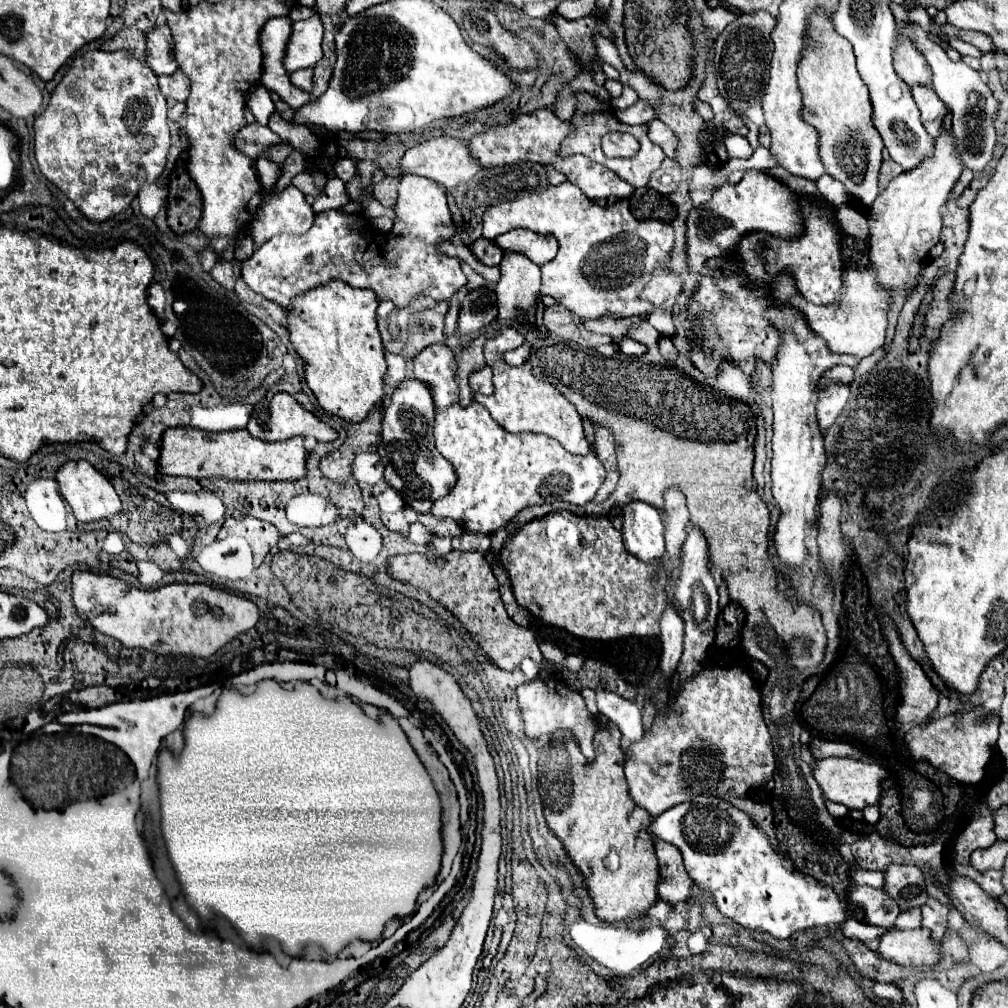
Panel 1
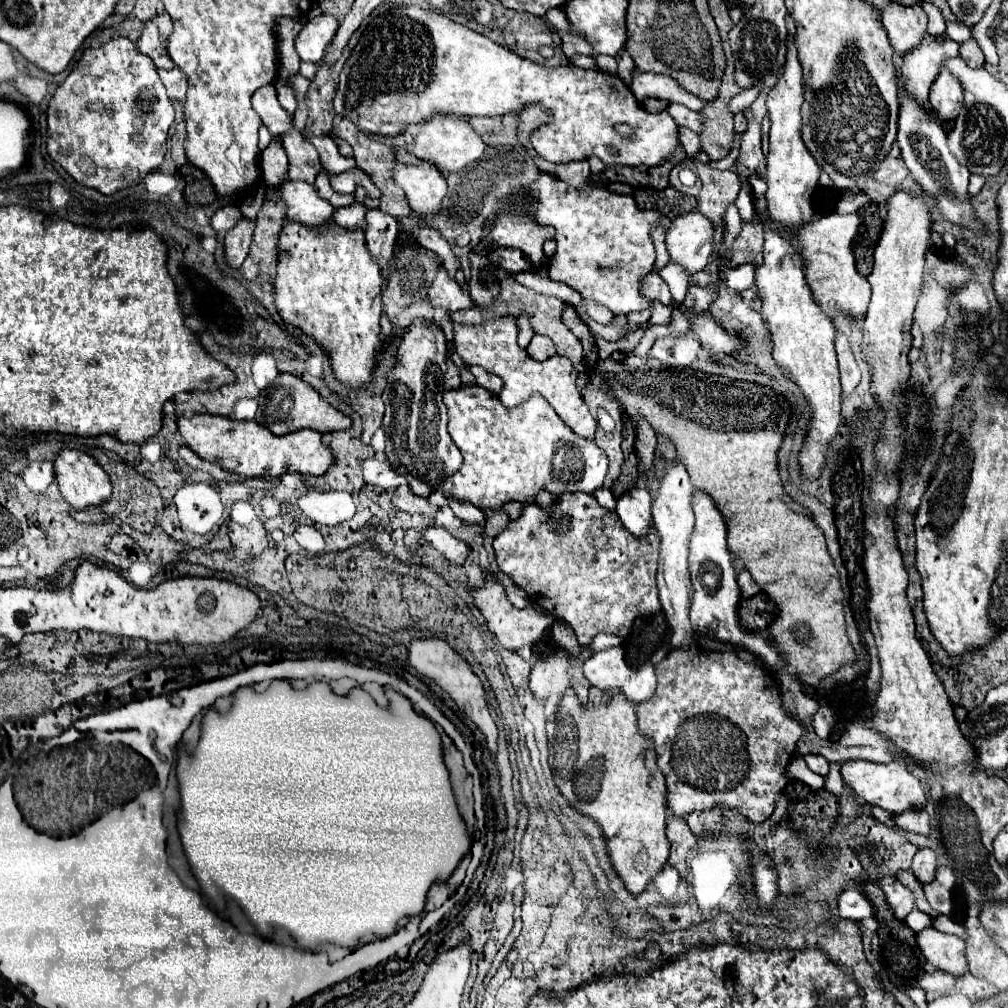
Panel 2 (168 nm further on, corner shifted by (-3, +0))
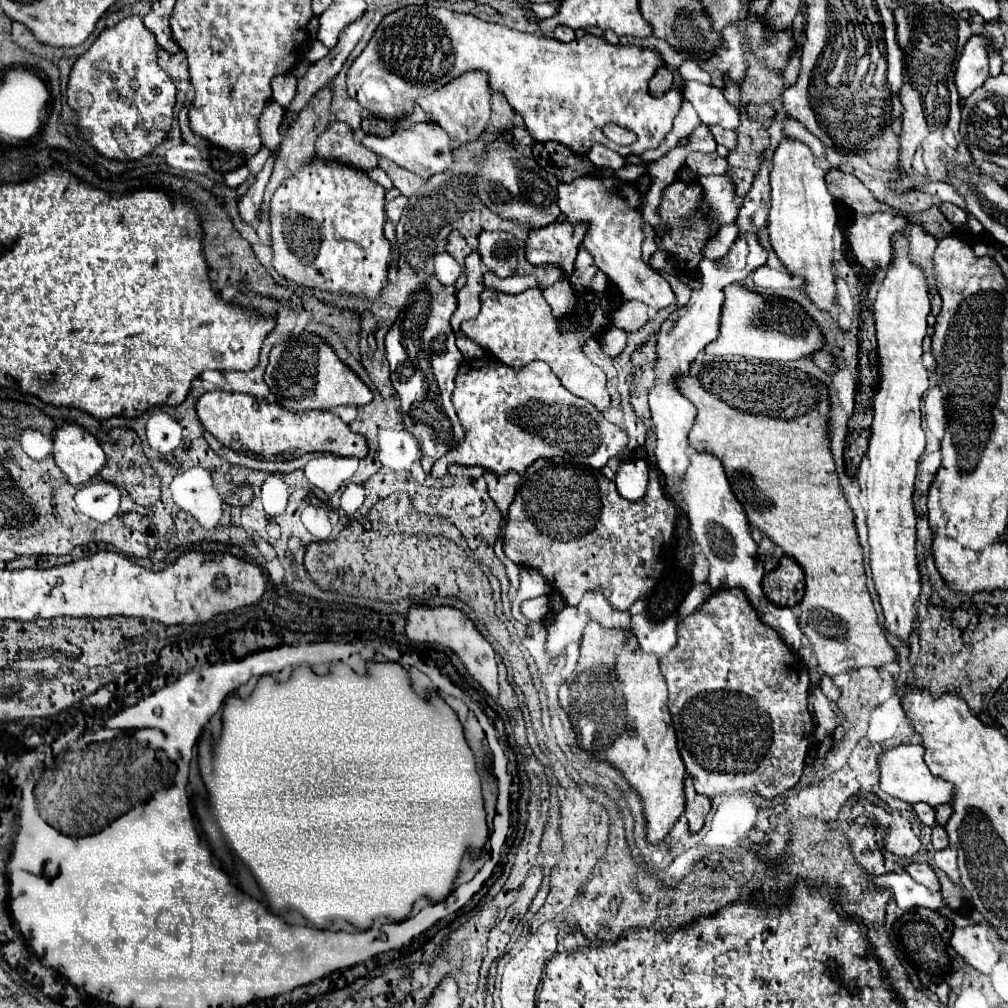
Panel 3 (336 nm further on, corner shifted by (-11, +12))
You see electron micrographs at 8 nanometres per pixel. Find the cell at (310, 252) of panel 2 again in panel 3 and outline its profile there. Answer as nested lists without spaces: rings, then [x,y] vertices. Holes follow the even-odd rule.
[[[311,160],[299,174],[287,178],[271,200],[271,250],[273,268],[289,282],[341,296],[361,296],[375,302],[387,282],[391,246],[383,236],[385,190],[367,178],[363,170],[343,164],[323,164]]]

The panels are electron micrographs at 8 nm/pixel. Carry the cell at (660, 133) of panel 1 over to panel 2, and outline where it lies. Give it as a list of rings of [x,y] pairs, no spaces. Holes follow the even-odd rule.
[[[679,128],[679,142],[683,144],[687,156],[695,156],[695,154],[701,152],[699,136],[693,130],[689,130],[689,128]]]

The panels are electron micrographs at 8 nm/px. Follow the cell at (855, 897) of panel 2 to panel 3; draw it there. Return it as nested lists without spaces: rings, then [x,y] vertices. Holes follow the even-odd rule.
[[[907,872],[881,874],[881,876],[875,876],[875,880],[871,884],[873,884],[873,888],[879,888],[879,892],[889,890],[893,900],[897,902],[897,906],[901,910],[909,910],[913,906],[923,906],[923,908],[929,908],[929,910],[937,910],[939,906],[945,904],[941,900],[939,892],[931,894],[925,886],[917,884]]]

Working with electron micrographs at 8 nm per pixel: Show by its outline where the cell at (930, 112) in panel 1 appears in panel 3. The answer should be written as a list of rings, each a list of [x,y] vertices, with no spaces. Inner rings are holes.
[[[973,34],[963,48],[963,54],[955,70],[955,86],[959,96],[961,98],[971,96],[973,90],[979,88],[987,76],[989,76],[987,42],[979,34]]]

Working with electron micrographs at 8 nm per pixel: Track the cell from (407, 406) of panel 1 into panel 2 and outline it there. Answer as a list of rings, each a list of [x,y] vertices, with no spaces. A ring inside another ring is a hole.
[[[417,318],[411,322],[411,326],[405,330],[403,340],[397,348],[397,366],[387,372],[387,386],[383,390],[383,402],[385,402],[385,418],[383,428],[387,434],[387,448],[385,454],[391,462],[391,466],[403,474],[411,486],[411,490],[417,496],[429,496],[447,476],[455,474],[455,470],[461,468],[461,452],[455,448],[449,432],[447,432],[447,408],[441,400],[445,388],[443,388],[443,376],[447,372],[447,342],[443,336],[441,326],[435,322],[429,322],[425,318]]]

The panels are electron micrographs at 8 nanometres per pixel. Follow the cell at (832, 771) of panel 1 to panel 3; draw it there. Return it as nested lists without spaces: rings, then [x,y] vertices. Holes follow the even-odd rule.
[[[901,744],[891,750],[883,750],[879,754],[879,786],[889,796],[909,804],[925,802],[929,806],[937,806],[937,804],[947,804],[953,796],[951,784],[945,780],[937,780],[925,766],[921,744]]]

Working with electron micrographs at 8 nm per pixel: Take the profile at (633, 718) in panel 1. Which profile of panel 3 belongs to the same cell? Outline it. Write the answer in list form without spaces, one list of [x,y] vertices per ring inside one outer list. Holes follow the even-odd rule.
[[[675,606],[669,608],[669,616],[667,618],[659,618],[659,622],[649,620],[647,612],[641,612],[637,616],[631,618],[631,632],[635,634],[639,648],[643,652],[651,652],[657,658],[665,656],[673,646],[675,646],[675,630],[677,630],[677,610]]]

